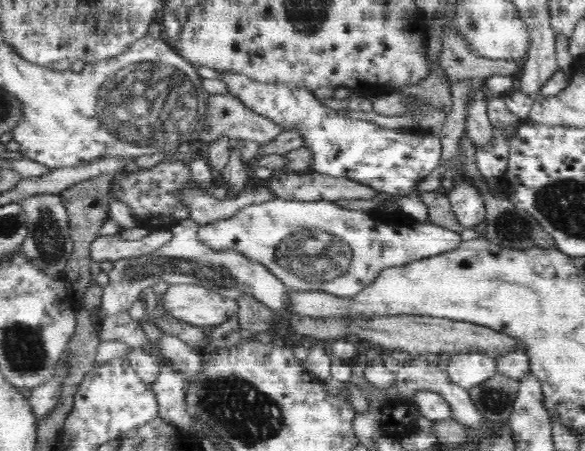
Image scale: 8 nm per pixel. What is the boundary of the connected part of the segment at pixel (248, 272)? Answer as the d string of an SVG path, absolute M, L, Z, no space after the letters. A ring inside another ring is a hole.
M186 220L174 226L169 232L172 238L165 246L135 258L124 258L115 262L113 269L108 272L109 281L103 288L99 308L106 316L129 312L140 294L163 280L169 286L176 284L199 284L211 291L216 291L226 298L238 300L242 296L251 296L271 308L278 314L286 310L286 290L288 287L268 272L264 265L256 265L244 258L235 250L225 253L213 253L207 246L198 241L200 225Z

